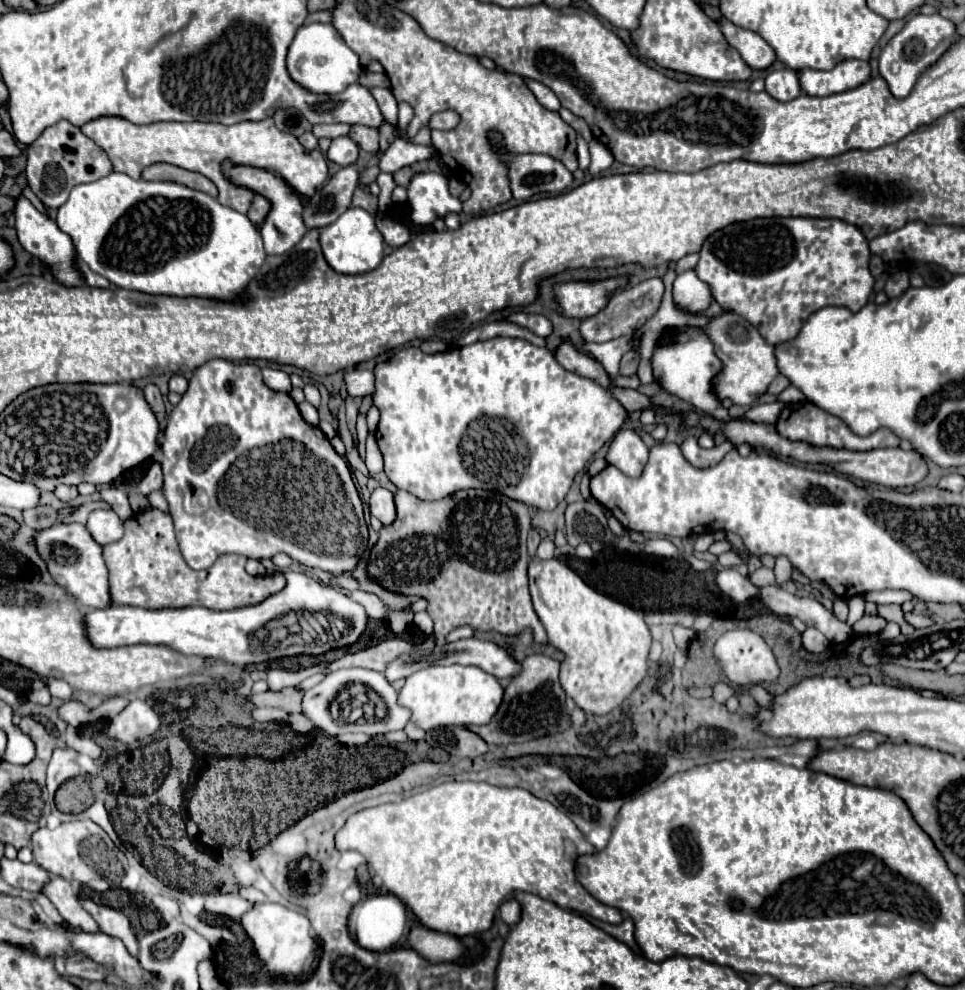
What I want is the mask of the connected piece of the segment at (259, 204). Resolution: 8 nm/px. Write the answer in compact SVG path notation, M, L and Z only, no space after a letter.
M255 195L255 197L253 197L253 205L251 205L247 217L249 217L255 225L259 225L259 223L267 217L269 209L271 209L271 203L269 203L263 195Z

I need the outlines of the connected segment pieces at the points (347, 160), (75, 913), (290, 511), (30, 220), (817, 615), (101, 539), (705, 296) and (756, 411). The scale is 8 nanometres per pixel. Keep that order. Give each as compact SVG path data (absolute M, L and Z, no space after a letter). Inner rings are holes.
M337 137L331 141L327 159L337 163L339 167L347 167L357 161L357 153L359 153L359 147L355 145L355 141L351 141L349 137Z
M49 875L49 883L43 885L41 893L57 907L57 911L71 925L79 925L87 931L97 931L97 923L93 921L93 917L89 917L89 913L85 913L85 909L81 909L79 901L77 901L77 893L67 879Z
M211 359L193 373L193 377L189 381L189 389L183 393L179 405L175 405L175 409L169 415L165 437L161 441L161 465L163 465L163 473L165 473L163 493L169 503L169 513L175 519L175 533L177 533L179 549L181 549L187 565L193 569L207 569L209 565L213 565L213 561L219 555L225 555L225 553L237 553L237 555L251 557L251 559L265 559L265 557L271 559L273 555L283 551L307 567L323 569L327 573L347 573L357 565L363 549L367 547L367 539L369 539L367 523L363 519L361 499L353 485L347 461L341 455L337 455L337 451L331 447L329 439L323 435L323 431L319 427L313 427L303 421L297 405L293 403L293 399L287 393L275 393L265 387L257 365L231 363L225 359ZM191 489L201 489L209 495L209 507L203 513L187 513L183 509L183 495Z
M19 195L15 199L15 229L17 229L17 237L19 237L19 243L23 245L25 251L29 251L31 255L39 257L41 263L45 263L51 273L55 275L55 279L63 285L81 285L81 275L77 273L75 269L75 249L73 249L73 243L69 241L69 237L65 237L65 233L61 233L55 225L55 221L51 221L49 217L45 217L43 213L39 213L33 203Z
M775 585L761 587L759 597L771 613L779 617L799 617L807 627L819 629L831 643L843 643L853 633L847 623L839 621L813 597L797 597Z
M105 509L91 511L89 519L87 519L87 529L89 529L91 537L103 547L109 543L115 543L123 537L123 521L111 509L109 511L105 511Z
M683 271L673 283L673 301L687 313L705 311L713 301L709 287L695 275L695 271Z
M773 401L773 403L765 403L765 405L755 405L751 411L745 413L745 417L751 421L757 421L757 423L771 423L773 425L777 421L781 409L783 409L783 403Z

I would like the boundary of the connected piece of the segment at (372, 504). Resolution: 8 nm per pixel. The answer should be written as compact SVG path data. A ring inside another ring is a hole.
M375 487L369 497L369 513L371 517L377 517L383 525L393 523L393 517L395 517L393 495L383 487Z

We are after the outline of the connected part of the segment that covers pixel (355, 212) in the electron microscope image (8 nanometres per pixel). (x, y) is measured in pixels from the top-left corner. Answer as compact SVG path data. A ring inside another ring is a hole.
M349 207L335 223L327 225L319 233L319 243L325 255L325 261L337 273L367 273L373 271L383 259L383 235L375 227L375 219L361 207Z

